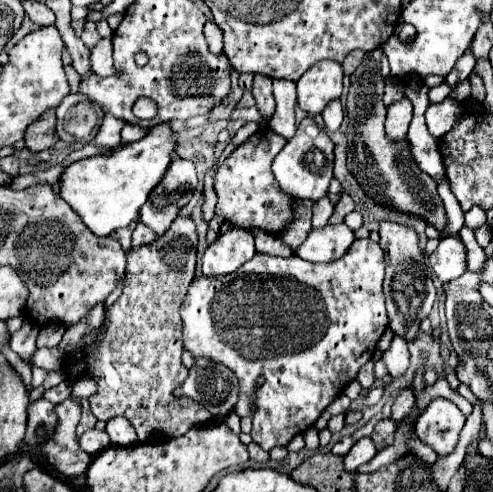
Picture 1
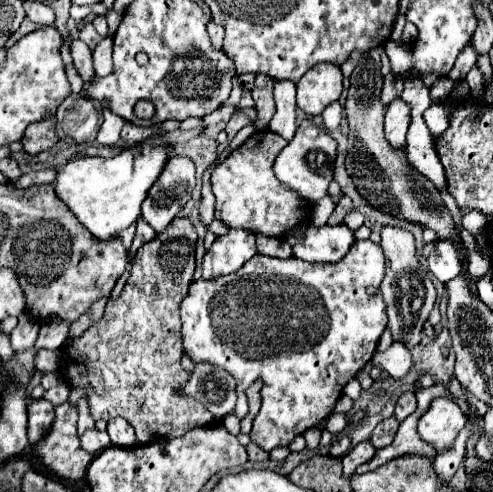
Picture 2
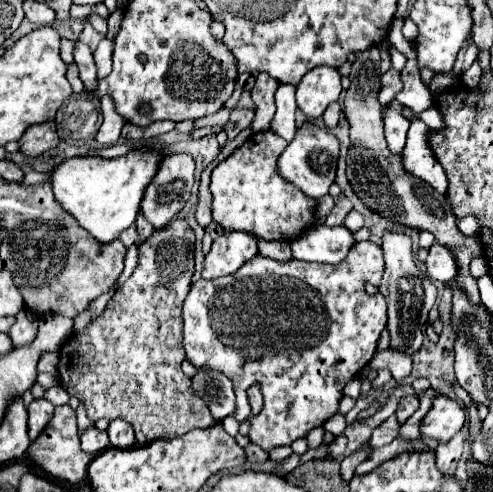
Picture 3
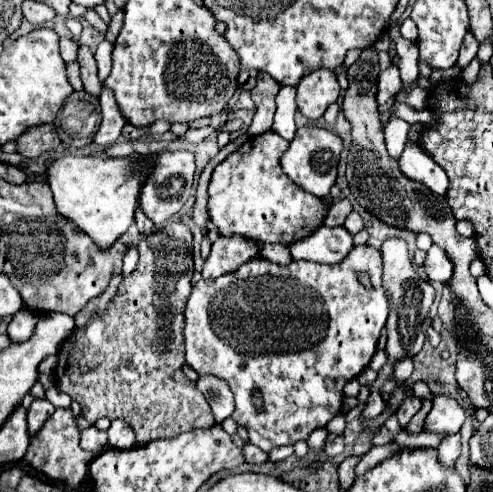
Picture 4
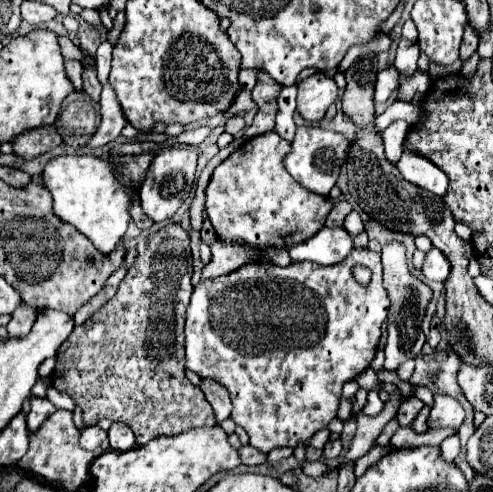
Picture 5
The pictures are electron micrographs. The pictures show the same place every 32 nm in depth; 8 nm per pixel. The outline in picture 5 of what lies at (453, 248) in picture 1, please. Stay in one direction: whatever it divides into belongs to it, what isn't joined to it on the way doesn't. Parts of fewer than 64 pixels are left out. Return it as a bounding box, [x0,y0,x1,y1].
[422,246,450,282]

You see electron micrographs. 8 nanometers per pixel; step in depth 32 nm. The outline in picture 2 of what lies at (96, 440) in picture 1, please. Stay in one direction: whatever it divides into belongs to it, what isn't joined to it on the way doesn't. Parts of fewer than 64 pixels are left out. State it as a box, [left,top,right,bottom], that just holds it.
[80,428,110,454]

